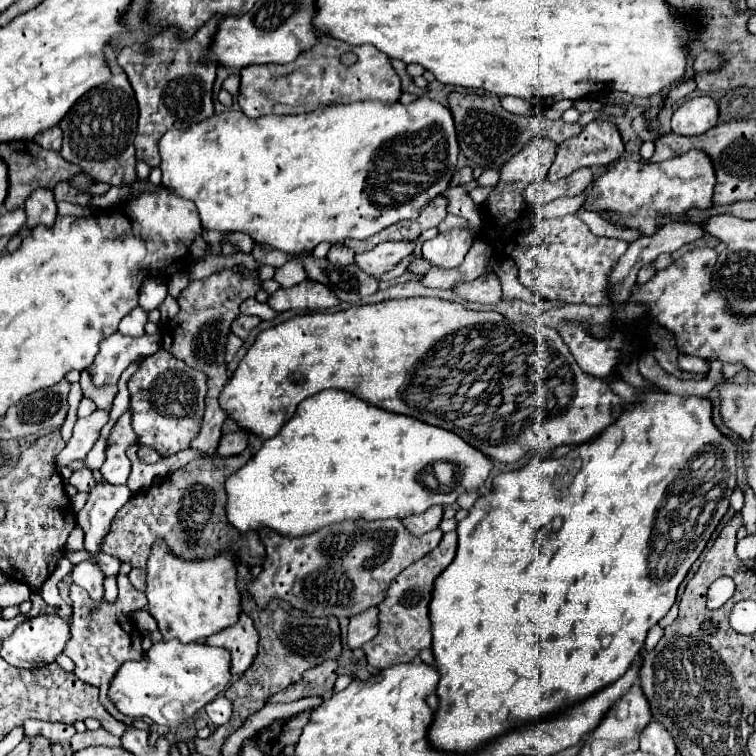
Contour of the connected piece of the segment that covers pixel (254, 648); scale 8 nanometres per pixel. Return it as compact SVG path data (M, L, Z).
M246 613L240 615L236 625L210 635L206 643L216 645L216 647L226 647L228 651L232 651L232 673L234 675L244 673L252 665L258 653L258 633L256 633L254 621Z

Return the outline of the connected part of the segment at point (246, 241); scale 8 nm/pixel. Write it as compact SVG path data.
M235 232L228 236L225 236L221 243L232 243L236 245L239 252L251 253L252 247L254 246L254 241L252 238L244 232Z

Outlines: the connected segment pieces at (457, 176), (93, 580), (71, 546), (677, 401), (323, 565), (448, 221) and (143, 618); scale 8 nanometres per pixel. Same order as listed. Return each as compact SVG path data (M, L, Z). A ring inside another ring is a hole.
M464 167L464 169L460 169L460 171L454 173L454 177L452 177L452 181L450 181L450 187L466 185L466 183L470 183L470 181L472 181L472 169L470 169L470 167Z
M92 561L78 563L72 569L72 579L76 585L84 587L96 603L102 601L102 597L104 597L104 575Z
M76 527L66 541L66 551L80 551L80 549L84 549L84 531Z
M648 385L648 387L638 389L638 401L632 403L630 407L624 407L622 415L620 415L612 425L608 425L608 427L606 427L596 439L590 439L590 441L586 441L586 443L582 443L582 445L578 445L578 447L574 447L572 451L568 451L568 453L566 453L564 457L560 457L560 459L538 459L538 455L534 455L534 457L528 459L528 463L526 463L522 469L496 475L494 481L492 481L492 491L490 491L488 495L482 495L482 497L474 503L472 509L470 509L468 517L462 519L462 521L458 523L456 530L458 542L454 561L452 561L452 563L440 573L440 577L438 577L436 583L434 583L434 593L432 593L432 601L430 601L430 621L432 621L432 635L434 635L432 651L434 651L434 657L436 657L436 663L438 663L438 671L440 671L440 681L438 681L438 689L436 689L436 693L438 693L438 697L440 697L440 707L438 707L438 711L436 711L436 715L434 715L434 721L432 721L430 743L432 743L436 749L442 749L442 751L468 753L468 751L478 749L480 745L488 743L492 737L498 737L498 735L502 735L504 731L508 731L508 729L512 729L512 727L516 727L516 725L520 725L520 723L526 723L526 721L538 721L538 719L542 719L542 717L548 717L550 713L562 711L562 709L566 709L566 707L570 707L570 705L582 701L584 697L590 697L592 693L604 689L606 685L614 683L616 679L620 679L620 677L626 673L626 669L632 665L632 661L636 659L636 655L642 651L648 629L654 627L654 625L656 625L656 623L658 623L658 621L670 611L670 607L674 605L674 601L676 601L676 593L678 593L678 587L680 587L680 583L684 581L688 569L690 569L692 563L700 557L700 553L704 551L704 547L706 547L708 539L712 537L714 529L718 527L718 523L720 523L722 517L726 515L730 495L732 495L732 491L736 489L736 481L738 481L738 445L736 445L732 439L724 437L724 435L718 431L718 427L714 425L714 419L712 419L712 403L710 403L708 399L704 399L704 397L696 397L696 395L680 397L680 395L664 393L662 389L658 389L658 387L654 387L654 385ZM688 453L695 453L696 457L692 457L692 461L688 461ZM708 501L712 501L712 503L714 503L714 509L718 509L718 511L712 509L710 519L706 519L706 521L702 523L702 521L698 521L698 519L694 517L694 509L700 507L700 511L702 511L704 505L706 505ZM558 515L564 519L564 523L562 523L562 527L560 527L556 533L552 533L550 523L552 523L552 519L558 517Z
M384 519L384 521L340 521L336 525L328 525L318 529L316 533L308 533L308 537L284 537L274 529L262 529L260 539L266 547L266 559L262 565L262 573L248 585L248 591L256 599L260 607L264 607L272 597L284 599L296 609L306 611L314 617L354 617L370 607L382 603L390 581L416 559L430 553L442 539L442 531L434 529L424 535L412 535L400 523L400 519Z
M448 215L448 217L438 225L438 231L448 231L448 229L452 229L452 227L458 227L458 225L470 229L468 223L466 223L466 219L460 219L460 217L456 217L456 215Z
M140 609L140 611L134 615L134 619L136 619L136 623L138 623L142 629L148 629L148 631L156 631L156 627L158 627L156 619L154 619L146 609Z

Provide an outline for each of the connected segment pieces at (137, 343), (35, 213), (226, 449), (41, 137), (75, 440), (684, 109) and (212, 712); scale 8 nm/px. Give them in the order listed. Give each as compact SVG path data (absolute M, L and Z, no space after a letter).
M114 333L100 343L100 351L94 363L86 369L92 377L94 385L116 385L124 369L140 355L152 355L160 349L160 337L142 335L138 339L126 337L122 333Z
M36 189L32 197L26 201L26 215L28 215L28 227L36 225L52 225L56 219L56 201L52 189Z
M238 429L230 435L224 435L218 445L220 457L230 457L230 455L242 453L248 447L248 437L250 437L250 433L246 429Z
M52 127L48 131L42 131L34 137L34 141L38 145L42 145L44 149L52 149L52 151L60 151L60 145L62 145L62 133L60 133L60 127Z
M96 409L90 417L78 419L74 425L74 435L68 441L66 449L58 455L58 467L68 465L70 461L84 459L86 453L92 449L92 445L100 439L102 427L108 423L108 411Z
M702 95L686 101L672 115L672 133L700 135L718 123L718 105L712 97Z
M216 697L206 705L206 715L214 725L226 725L232 717L232 701L228 697Z

